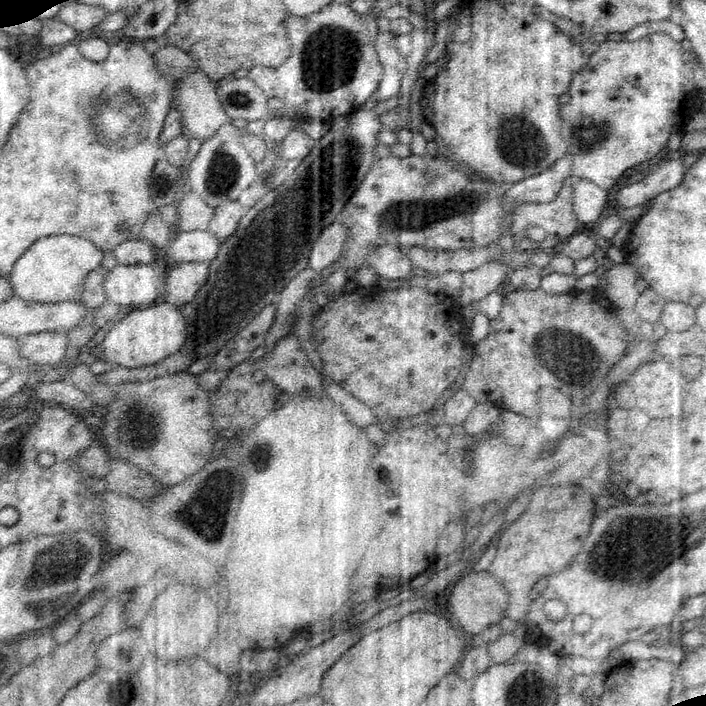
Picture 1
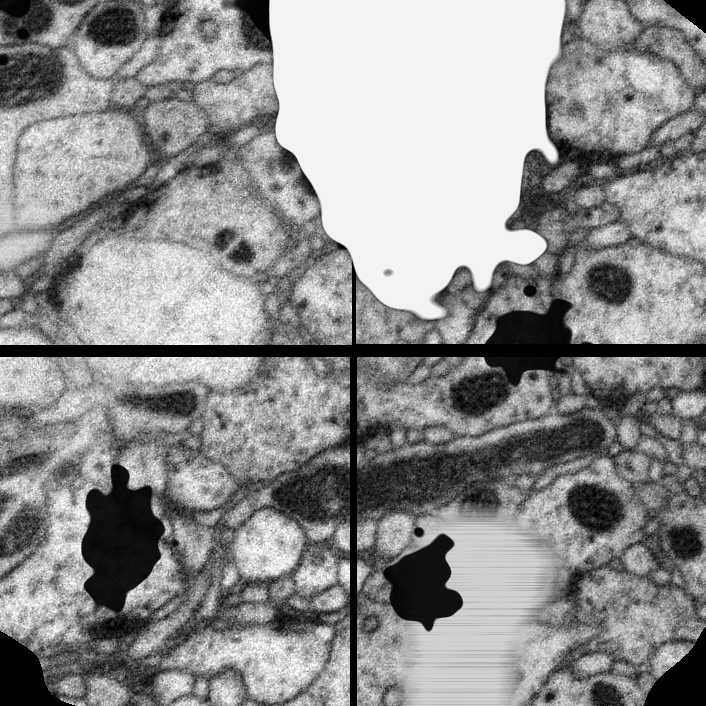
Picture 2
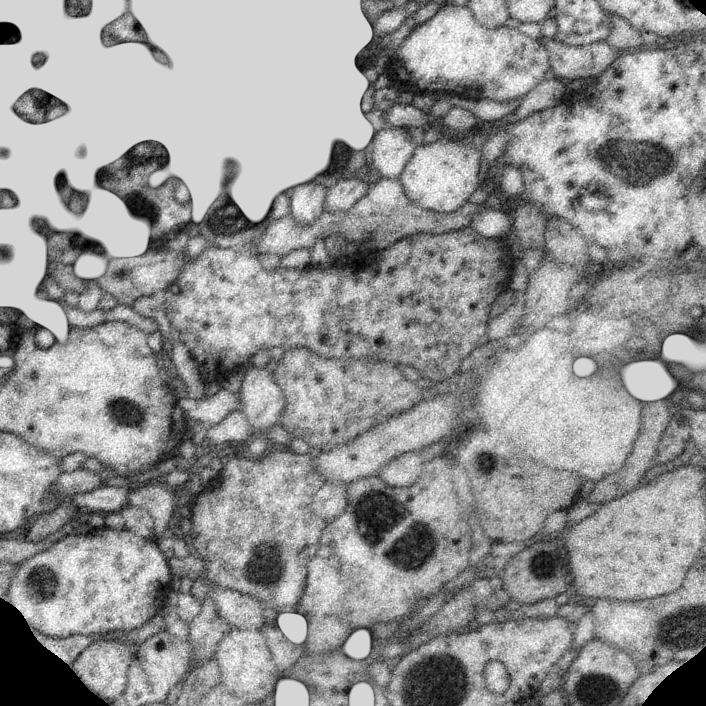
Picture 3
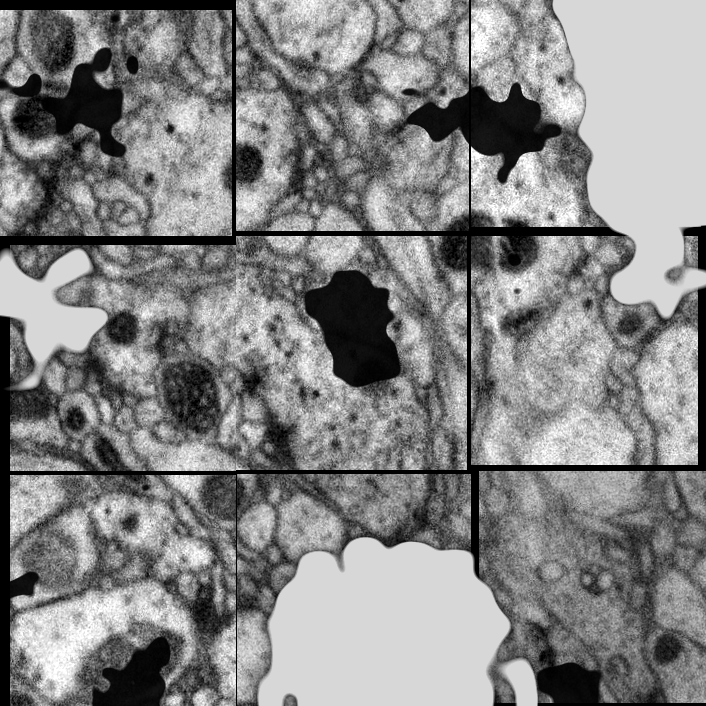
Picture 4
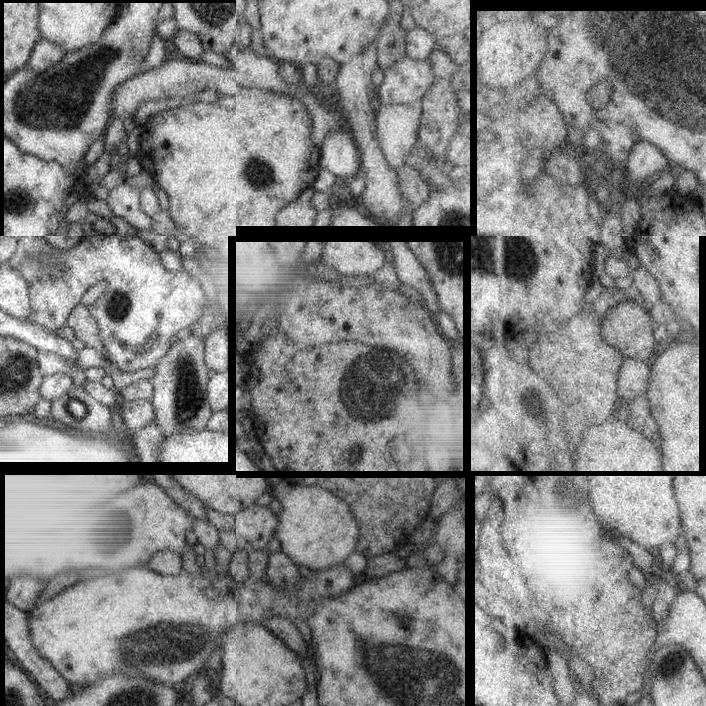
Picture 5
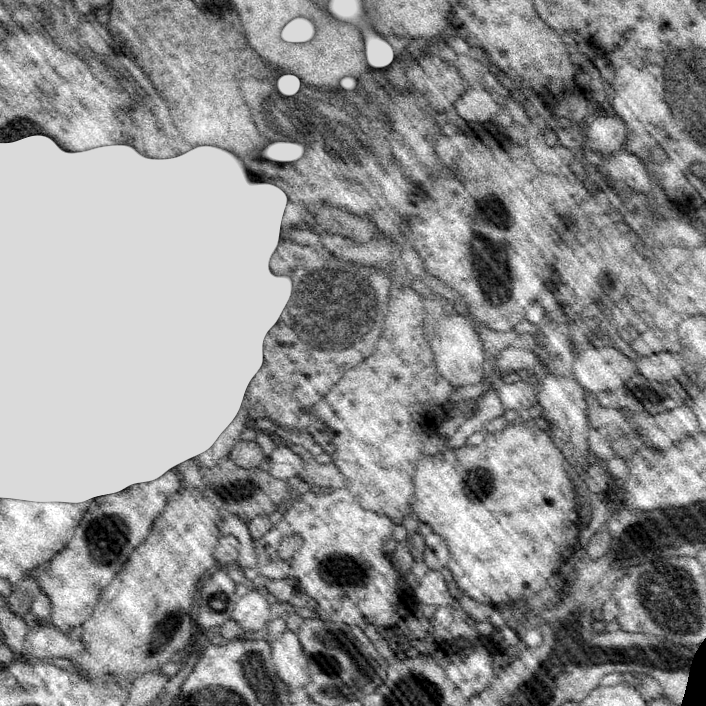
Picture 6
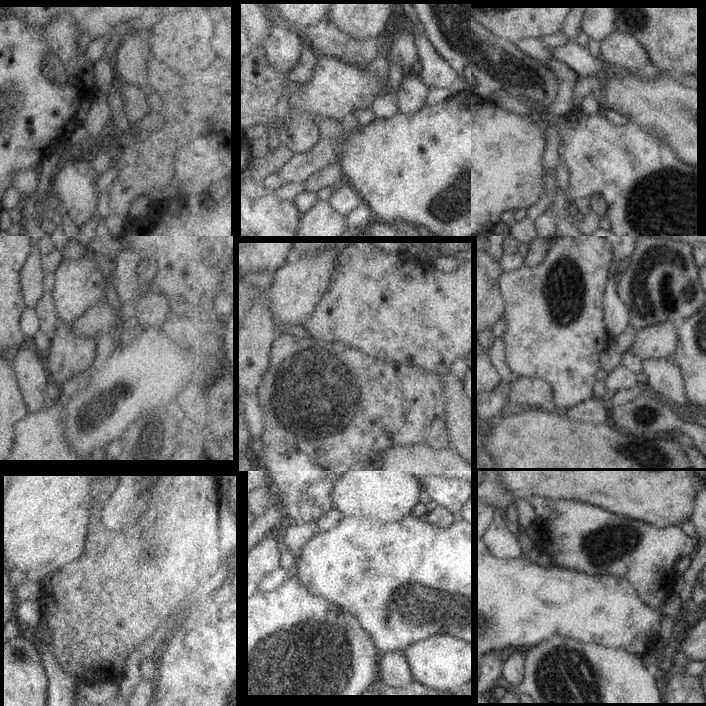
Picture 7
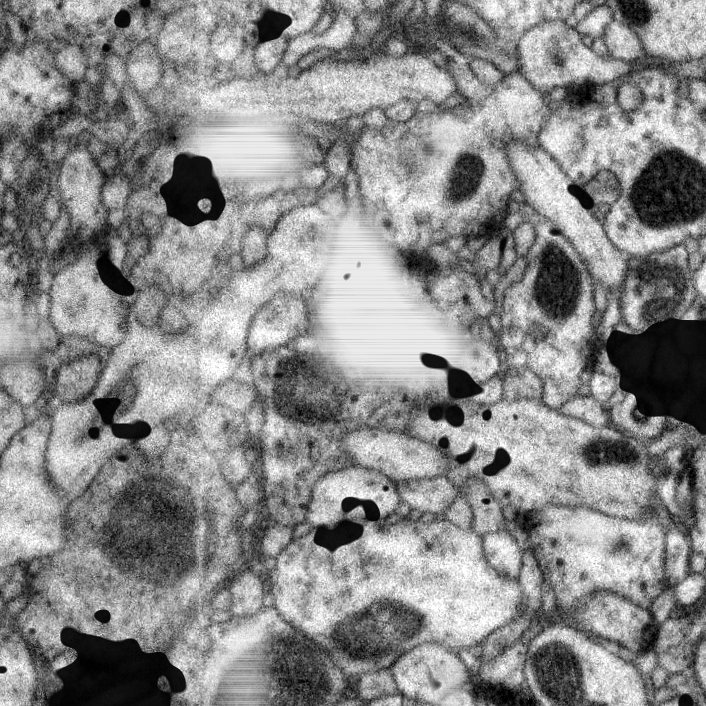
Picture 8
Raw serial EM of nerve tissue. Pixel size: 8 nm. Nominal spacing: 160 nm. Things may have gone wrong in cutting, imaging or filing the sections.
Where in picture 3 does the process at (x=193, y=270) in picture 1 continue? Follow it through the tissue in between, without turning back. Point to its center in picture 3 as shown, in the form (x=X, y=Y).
(x=341, y=195)

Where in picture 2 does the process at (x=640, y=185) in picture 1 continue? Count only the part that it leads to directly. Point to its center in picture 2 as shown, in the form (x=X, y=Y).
(x=689, y=123)

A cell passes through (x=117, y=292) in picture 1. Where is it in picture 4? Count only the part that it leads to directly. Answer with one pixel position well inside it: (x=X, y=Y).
(x=254, y=528)

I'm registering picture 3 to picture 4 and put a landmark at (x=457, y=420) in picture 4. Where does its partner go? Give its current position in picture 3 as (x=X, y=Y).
(x=480, y=375)

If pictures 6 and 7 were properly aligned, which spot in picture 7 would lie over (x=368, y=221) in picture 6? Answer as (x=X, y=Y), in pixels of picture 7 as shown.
(x=220, y=363)

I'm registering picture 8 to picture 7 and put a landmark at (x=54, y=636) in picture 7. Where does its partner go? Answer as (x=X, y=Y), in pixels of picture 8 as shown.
(x=51, y=631)

